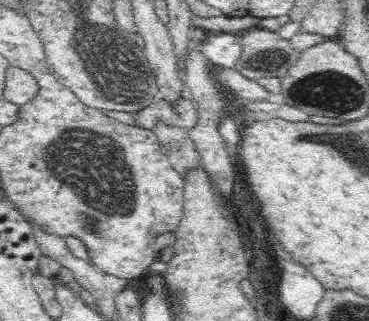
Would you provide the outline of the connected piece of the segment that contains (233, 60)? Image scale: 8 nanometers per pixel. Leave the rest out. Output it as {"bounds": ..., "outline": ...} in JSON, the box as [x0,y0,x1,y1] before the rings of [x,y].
{"bounds":[203,33,242,68],"outline":[[[225,33],[210,34],[203,45],[207,60],[218,68],[234,68],[241,57],[242,50],[237,36]]]}

